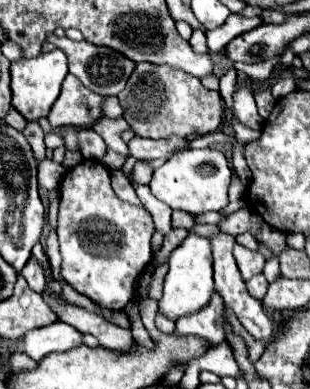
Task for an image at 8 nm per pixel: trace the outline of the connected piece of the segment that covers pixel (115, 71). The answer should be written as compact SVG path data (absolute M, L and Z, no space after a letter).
M48 34L46 38L48 42L52 42L56 48L64 50L66 56L68 56L68 64L70 64L70 74L74 74L88 90L96 92L96 94L102 94L102 96L116 96L120 90L124 90L132 70L136 68L136 62L130 62L130 58L118 54L116 50L110 50L106 46L94 46L86 40L80 40L80 42L74 42L70 38L58 38L54 34Z

